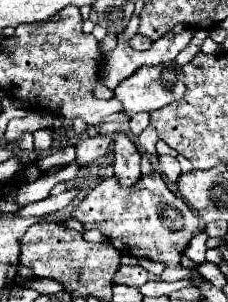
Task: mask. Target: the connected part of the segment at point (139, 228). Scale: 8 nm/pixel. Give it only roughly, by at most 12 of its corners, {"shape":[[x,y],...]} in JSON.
{"shape":[[158,170],[106,178],[72,218],[126,256],[178,264],[200,218]]}

